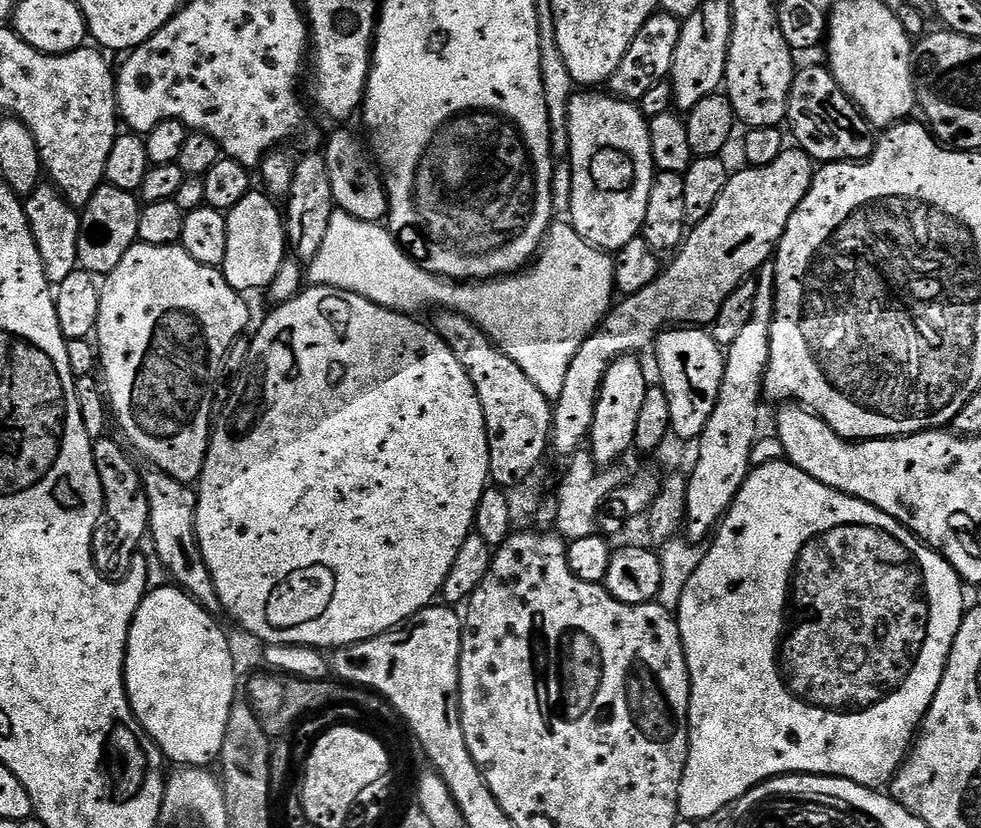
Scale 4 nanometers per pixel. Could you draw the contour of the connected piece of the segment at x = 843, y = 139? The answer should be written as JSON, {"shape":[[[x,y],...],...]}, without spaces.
{"shape":[[[797,71],[793,75],[786,117],[787,131],[790,136],[792,131],[796,139],[793,141],[821,165],[866,161],[876,148],[877,133],[856,103],[842,90],[842,86],[838,86],[832,71],[823,71]]]}

